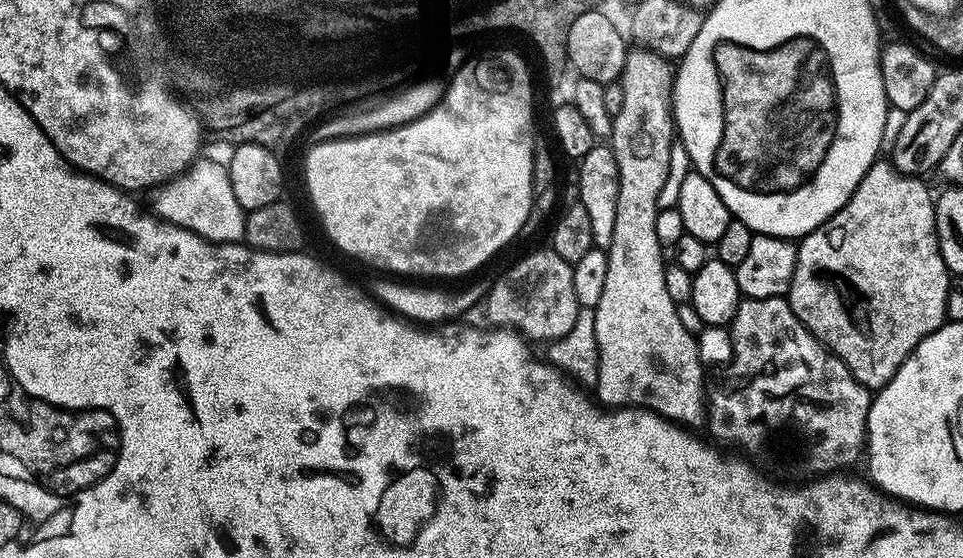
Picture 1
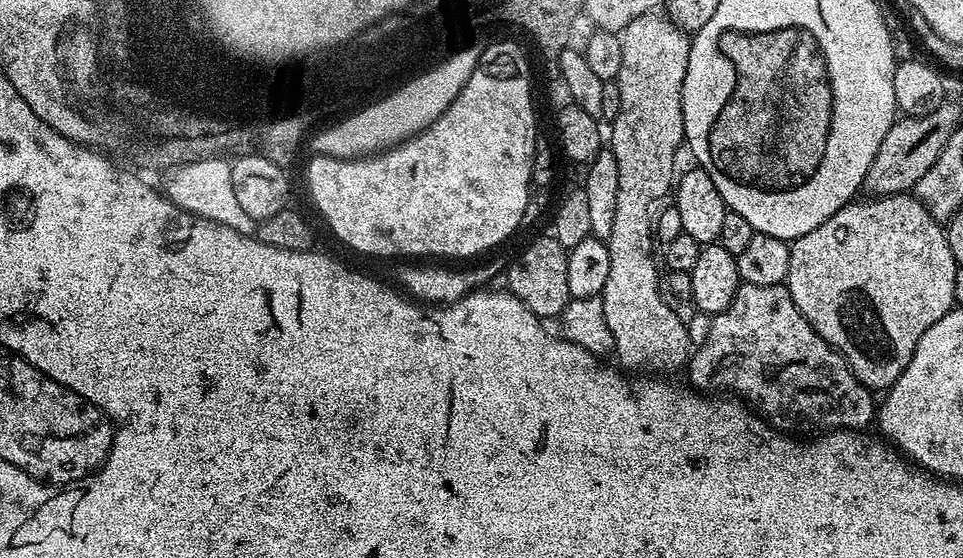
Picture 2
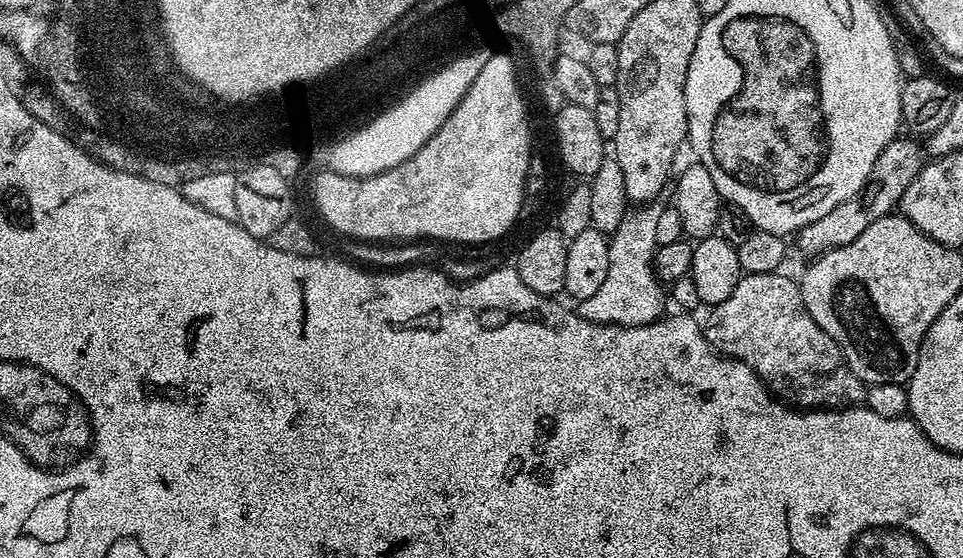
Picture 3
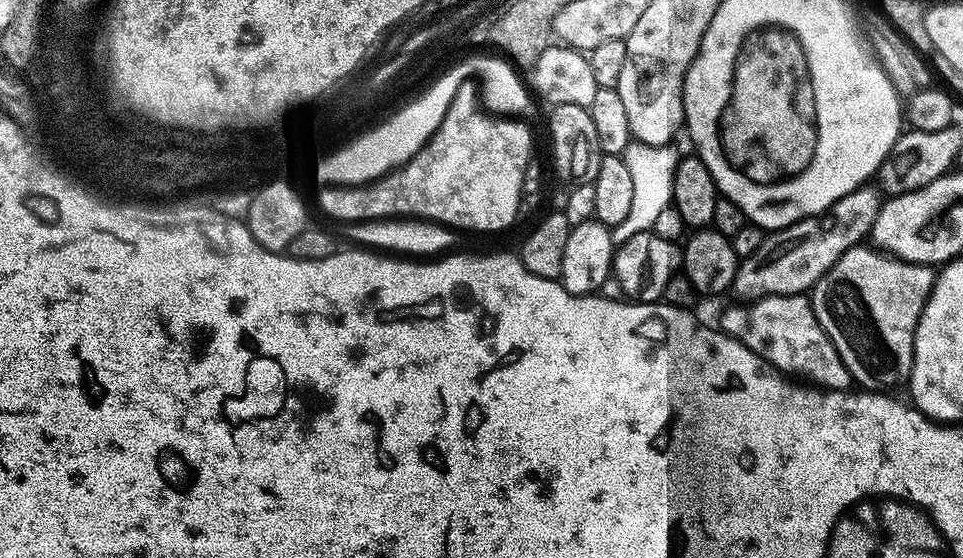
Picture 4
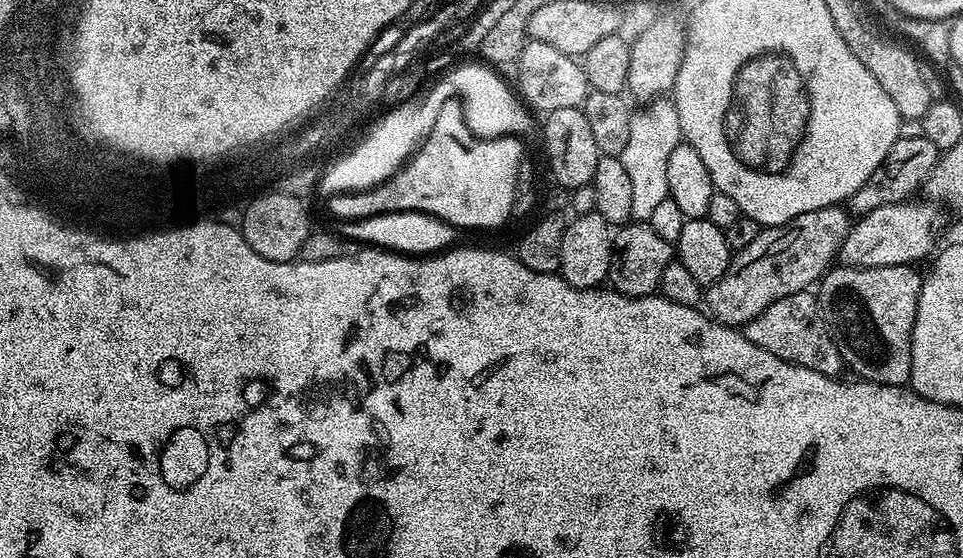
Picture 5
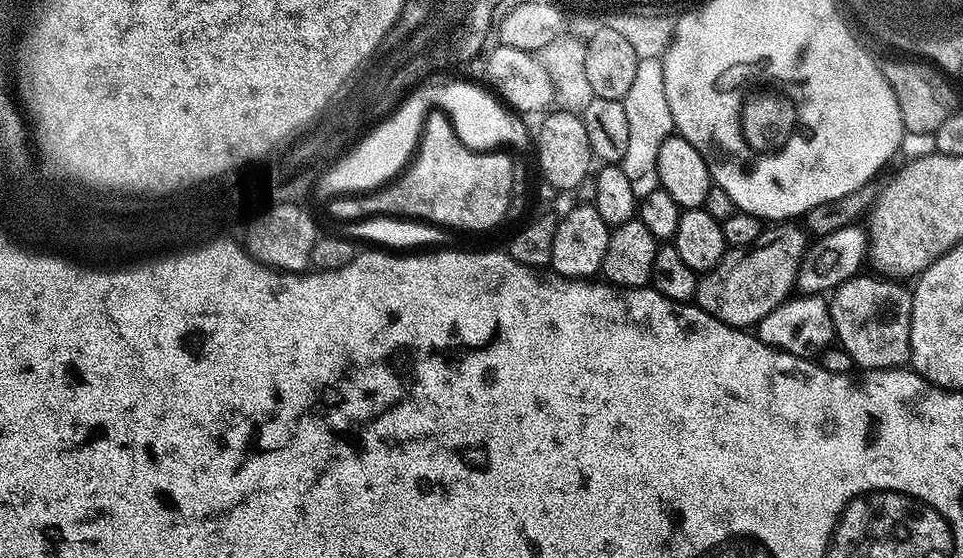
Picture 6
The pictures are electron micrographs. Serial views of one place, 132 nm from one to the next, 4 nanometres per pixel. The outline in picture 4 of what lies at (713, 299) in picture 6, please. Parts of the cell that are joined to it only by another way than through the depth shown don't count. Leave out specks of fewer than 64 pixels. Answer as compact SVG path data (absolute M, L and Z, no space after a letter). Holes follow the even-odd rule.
M869 182L860 185L850 194L838 198L824 212L818 216L808 216L805 220L794 222L785 228L775 229L771 234L765 235L762 246L754 254L743 257L736 266L736 282L734 292L740 298L759 298L762 296L798 296L807 293L819 280L828 273L830 266L846 254L846 250L857 247L860 240L869 235L874 222L880 213L880 207L884 204L885 197L881 189L875 183Z

